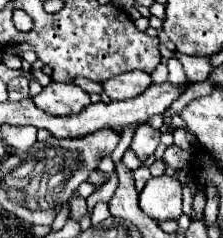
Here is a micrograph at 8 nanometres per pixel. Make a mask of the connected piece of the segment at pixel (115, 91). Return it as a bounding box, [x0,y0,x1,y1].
[103,72,151,100]

